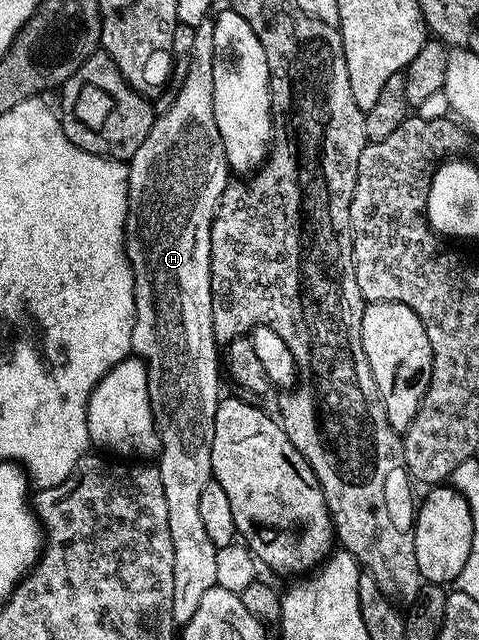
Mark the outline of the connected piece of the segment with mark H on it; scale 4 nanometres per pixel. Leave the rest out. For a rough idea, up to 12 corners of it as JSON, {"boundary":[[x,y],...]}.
{"boundary":[[213,18],[127,162],[132,353],[175,548],[216,586],[199,516],[221,386],[211,228],[231,181]]}

